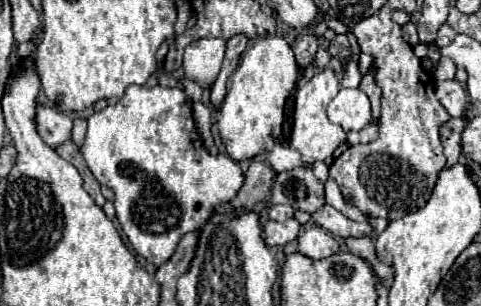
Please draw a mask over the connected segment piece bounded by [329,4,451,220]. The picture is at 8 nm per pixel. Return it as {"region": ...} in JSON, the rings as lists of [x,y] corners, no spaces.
{"region":[[[387,4],[377,14],[357,22],[351,32],[361,52],[375,58],[375,80],[383,90],[379,138],[369,144],[349,146],[335,158],[329,176],[337,180],[341,194],[349,196],[351,204],[363,214],[397,220],[427,204],[437,174],[445,168],[439,124],[451,116],[435,98],[433,76],[423,70],[413,48],[403,42],[401,26],[391,20],[391,8]]]}

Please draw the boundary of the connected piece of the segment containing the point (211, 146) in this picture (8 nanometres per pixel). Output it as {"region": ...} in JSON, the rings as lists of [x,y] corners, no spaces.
{"region":[[[195,102],[193,104],[193,116],[195,116],[195,126],[203,138],[203,144],[205,148],[215,156],[217,154],[217,146],[213,142],[213,136],[211,136],[211,112],[209,108],[203,104],[203,102]]]}

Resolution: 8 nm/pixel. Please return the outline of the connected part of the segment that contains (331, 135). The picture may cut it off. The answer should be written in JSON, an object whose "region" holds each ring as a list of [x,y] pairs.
{"region":[[[331,68],[317,72],[305,86],[299,86],[295,92],[295,108],[293,114],[293,132],[291,132],[291,148],[299,150],[305,164],[313,164],[317,160],[325,160],[333,156],[335,148],[345,142],[347,134],[339,124],[329,122],[327,104],[339,92],[339,80]]]}

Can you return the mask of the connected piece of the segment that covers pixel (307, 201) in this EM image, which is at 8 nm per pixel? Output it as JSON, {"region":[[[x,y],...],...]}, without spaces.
{"region":[[[299,166],[289,172],[279,172],[271,188],[271,204],[289,204],[295,210],[313,214],[325,204],[323,184],[311,168]]]}

